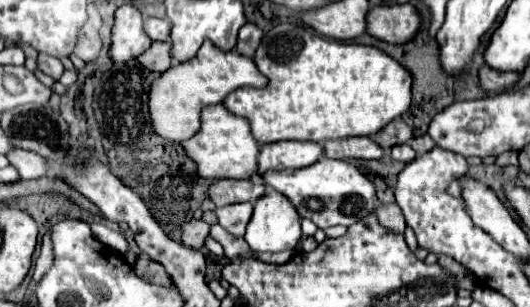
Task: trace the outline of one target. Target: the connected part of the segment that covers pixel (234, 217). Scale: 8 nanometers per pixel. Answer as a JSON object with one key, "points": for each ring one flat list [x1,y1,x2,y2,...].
{"points":[[237,203,237,205,225,205,225,207,217,207,215,215,217,215,217,223,229,231,235,237,243,237,245,235,245,227,251,219,253,213,253,205,251,203]]}

